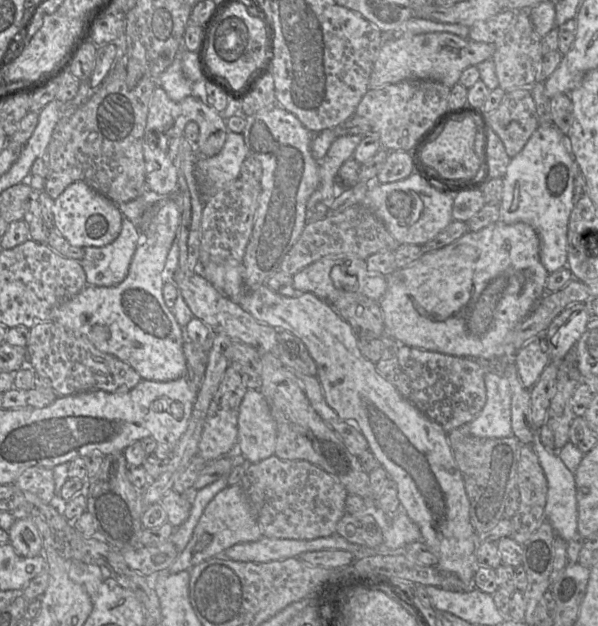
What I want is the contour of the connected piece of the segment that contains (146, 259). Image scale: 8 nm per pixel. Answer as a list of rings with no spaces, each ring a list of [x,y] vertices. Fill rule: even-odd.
[[[174,196],[163,197],[153,206],[153,217],[142,240],[136,248],[128,275],[118,285],[99,287],[86,285],[77,295],[63,303],[57,310],[56,322],[74,334],[88,339],[98,350],[111,354],[130,365],[143,380],[171,381],[185,376],[187,362],[183,352],[185,329],[179,325],[170,308],[164,302],[163,285],[167,281],[165,262],[176,237],[180,223],[180,209]]]

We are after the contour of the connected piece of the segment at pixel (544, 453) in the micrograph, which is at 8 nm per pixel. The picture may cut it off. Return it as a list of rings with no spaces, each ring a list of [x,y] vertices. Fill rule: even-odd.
[[[539,429],[535,432],[532,447],[548,484],[545,519],[557,537],[569,543],[575,535],[580,535],[574,473],[565,466],[557,451],[549,451],[543,446]]]

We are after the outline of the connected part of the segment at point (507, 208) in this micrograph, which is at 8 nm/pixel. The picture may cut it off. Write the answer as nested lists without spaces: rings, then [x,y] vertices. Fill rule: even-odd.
[[[538,126],[523,149],[513,158],[503,177],[503,192],[499,220],[506,224],[524,222],[537,232],[540,239],[540,260],[549,273],[567,267],[567,234],[573,208],[574,180],[580,172],[568,135],[552,126]]]

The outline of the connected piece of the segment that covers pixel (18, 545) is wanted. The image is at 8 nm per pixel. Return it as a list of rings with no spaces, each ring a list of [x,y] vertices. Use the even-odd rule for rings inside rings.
[[[16,515],[9,528],[9,543],[16,553],[23,557],[35,557],[42,554],[42,538],[29,516]]]

